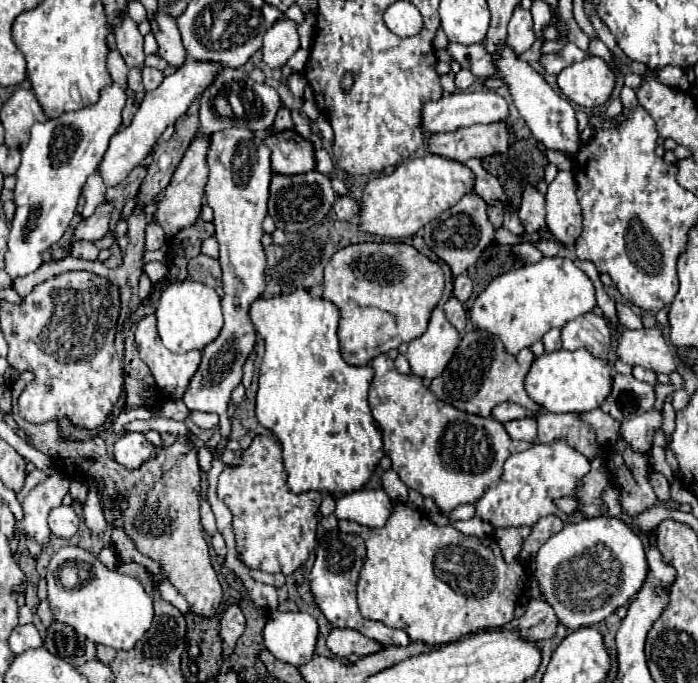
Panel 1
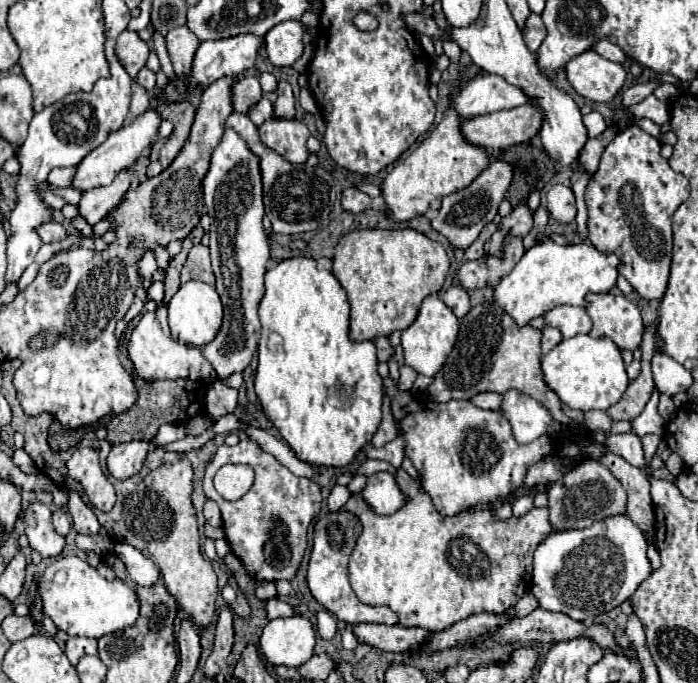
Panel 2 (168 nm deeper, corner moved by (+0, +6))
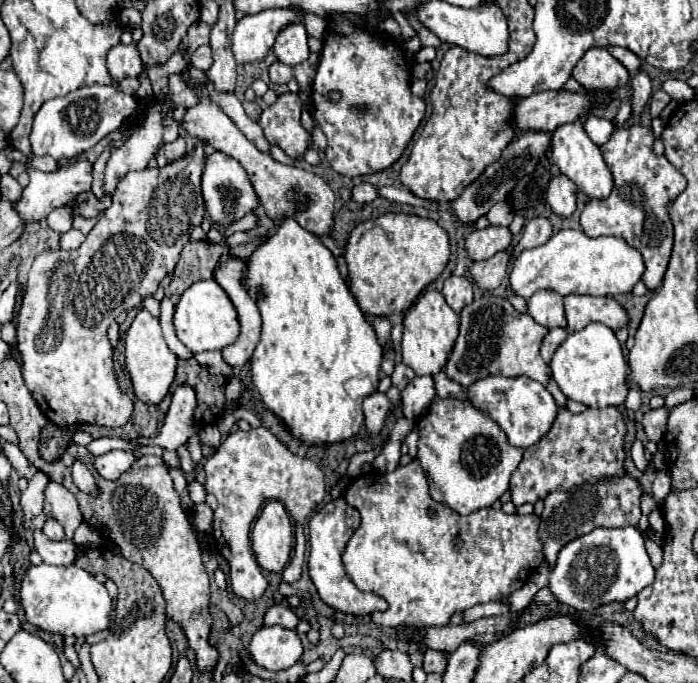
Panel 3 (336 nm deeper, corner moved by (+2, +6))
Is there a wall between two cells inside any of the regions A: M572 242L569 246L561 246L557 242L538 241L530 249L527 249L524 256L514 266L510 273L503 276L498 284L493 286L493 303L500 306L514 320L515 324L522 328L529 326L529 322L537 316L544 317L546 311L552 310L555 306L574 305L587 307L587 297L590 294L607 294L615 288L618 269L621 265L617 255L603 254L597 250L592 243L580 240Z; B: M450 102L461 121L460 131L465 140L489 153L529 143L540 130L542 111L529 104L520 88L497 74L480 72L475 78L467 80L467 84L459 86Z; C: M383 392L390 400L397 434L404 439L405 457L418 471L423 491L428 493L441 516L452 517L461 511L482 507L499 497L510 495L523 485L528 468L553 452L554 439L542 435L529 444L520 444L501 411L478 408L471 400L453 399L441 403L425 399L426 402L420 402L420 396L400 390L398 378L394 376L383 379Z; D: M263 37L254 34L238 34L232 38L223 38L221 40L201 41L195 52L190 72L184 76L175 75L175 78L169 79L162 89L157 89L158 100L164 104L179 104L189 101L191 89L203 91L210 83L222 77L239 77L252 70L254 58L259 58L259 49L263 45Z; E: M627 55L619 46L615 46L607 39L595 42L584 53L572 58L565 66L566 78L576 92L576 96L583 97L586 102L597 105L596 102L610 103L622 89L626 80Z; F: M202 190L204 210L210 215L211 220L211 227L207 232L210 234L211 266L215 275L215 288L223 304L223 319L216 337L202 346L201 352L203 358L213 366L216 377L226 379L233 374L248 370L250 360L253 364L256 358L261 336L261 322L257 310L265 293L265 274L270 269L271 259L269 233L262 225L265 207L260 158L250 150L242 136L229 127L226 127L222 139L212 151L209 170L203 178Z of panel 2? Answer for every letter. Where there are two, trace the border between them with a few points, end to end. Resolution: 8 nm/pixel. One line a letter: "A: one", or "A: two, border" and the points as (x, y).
A: one
B: two, border (528, 103), (476, 115), (461, 121)
C: one
D: one
E: two, border (589, 49), (606, 58), (623, 65)
F: one

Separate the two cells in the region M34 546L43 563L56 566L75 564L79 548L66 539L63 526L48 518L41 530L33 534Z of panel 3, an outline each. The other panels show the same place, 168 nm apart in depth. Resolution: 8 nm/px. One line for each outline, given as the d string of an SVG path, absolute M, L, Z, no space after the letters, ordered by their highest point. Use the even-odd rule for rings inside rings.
M48 518L46 520L46 523L42 528L42 532L44 532L44 535L46 535L50 541L59 541L66 539L63 526L61 526L60 523L56 522L56 520L52 518Z
M37 530L33 534L34 546L43 563L56 566L70 566L75 564L79 548L68 539L50 541L44 532Z

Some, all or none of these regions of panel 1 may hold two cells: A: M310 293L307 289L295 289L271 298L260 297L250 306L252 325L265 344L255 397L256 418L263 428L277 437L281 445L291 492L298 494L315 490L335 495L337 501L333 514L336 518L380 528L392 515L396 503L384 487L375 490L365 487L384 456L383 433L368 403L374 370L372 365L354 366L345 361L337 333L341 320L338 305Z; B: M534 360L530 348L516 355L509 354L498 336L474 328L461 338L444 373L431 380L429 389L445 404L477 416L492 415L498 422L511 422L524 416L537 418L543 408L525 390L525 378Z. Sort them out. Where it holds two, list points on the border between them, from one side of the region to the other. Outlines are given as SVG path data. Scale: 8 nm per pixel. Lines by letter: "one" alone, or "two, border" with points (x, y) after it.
A: two, border (364, 487), (350, 491), (337, 496)
B: two, border (491, 414), (491, 410), (498, 403), (512, 400), (538, 415)

